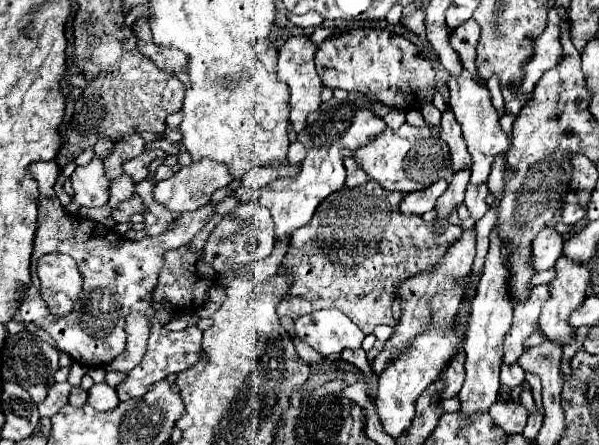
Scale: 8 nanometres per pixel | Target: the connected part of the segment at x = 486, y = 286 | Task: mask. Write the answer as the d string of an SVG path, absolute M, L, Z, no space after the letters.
M492 231L490 233L490 251L486 255L484 273L480 277L476 297L472 301L472 319L470 319L470 327L468 327L468 337L464 341L466 379L464 379L464 385L462 385L460 393L456 395L458 401L460 401L460 411L458 413L464 419L470 419L472 415L476 415L480 411L488 411L488 407L492 407L492 403L498 401L502 343L504 343L504 335L508 333L508 329L512 325L512 311L514 311L512 301L508 301L510 299L508 289L504 285L508 275L510 273L504 267L502 257L500 257L500 239L498 239L496 231Z

